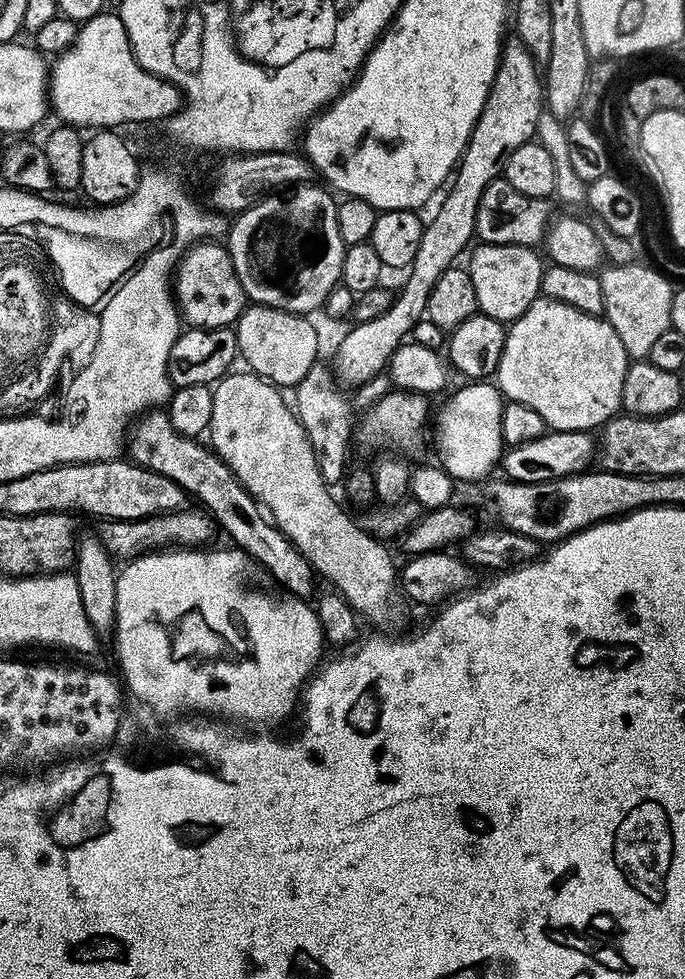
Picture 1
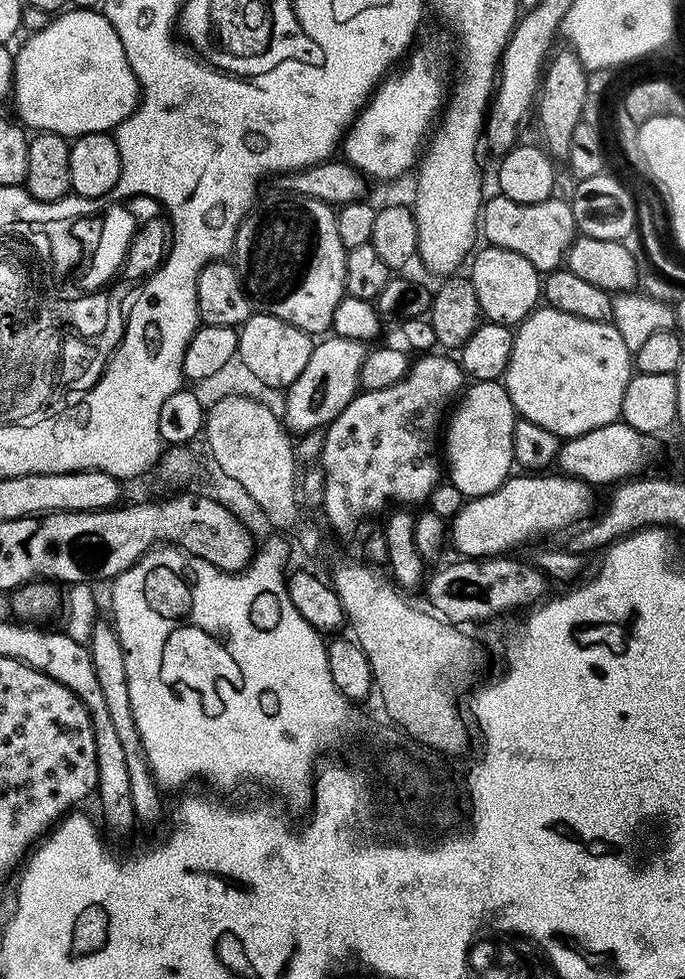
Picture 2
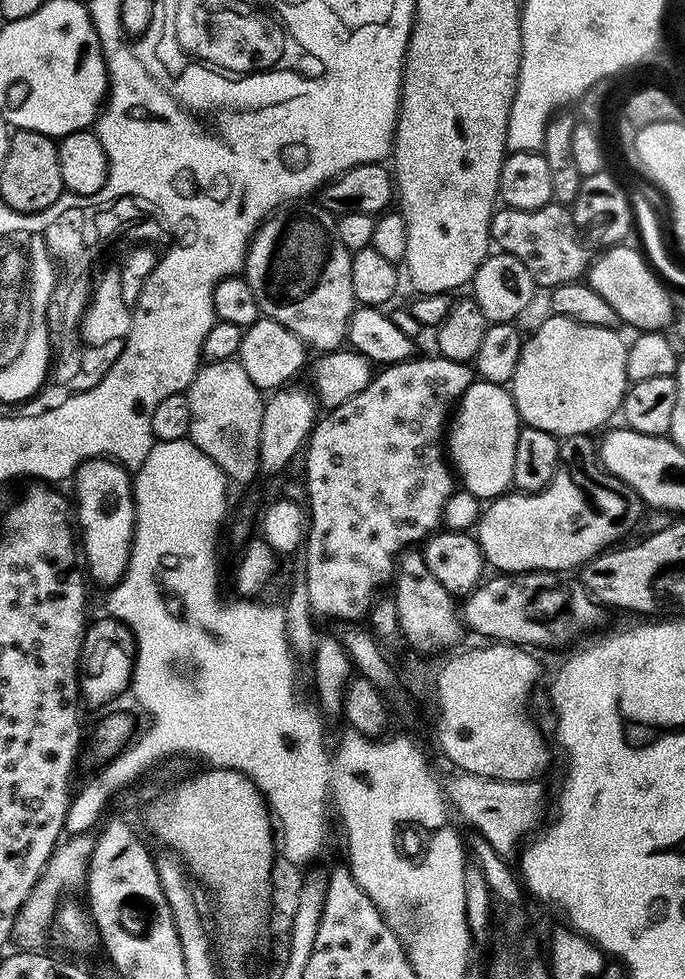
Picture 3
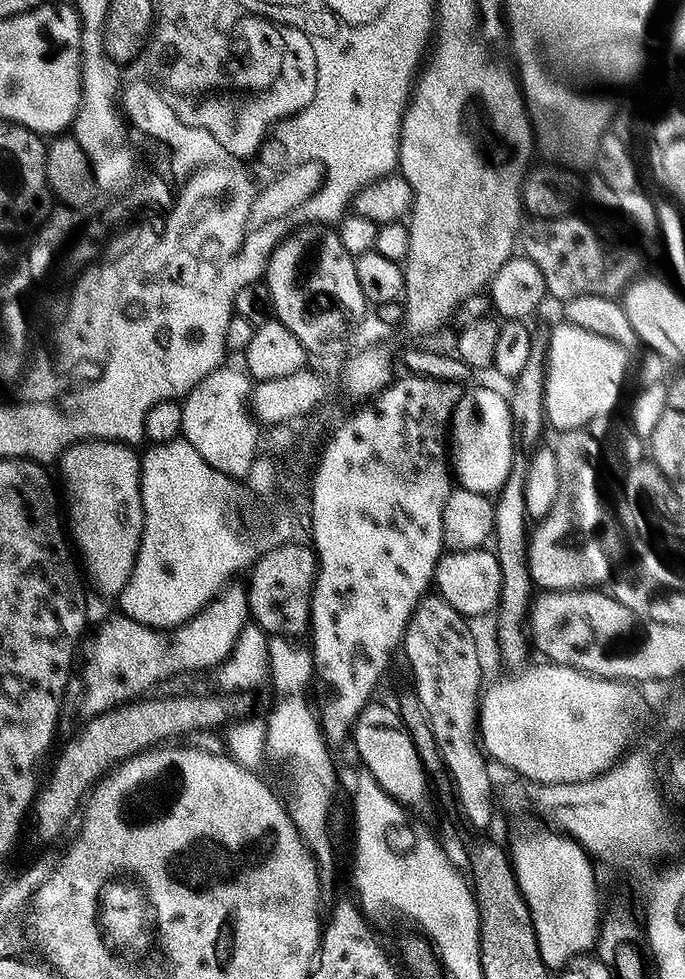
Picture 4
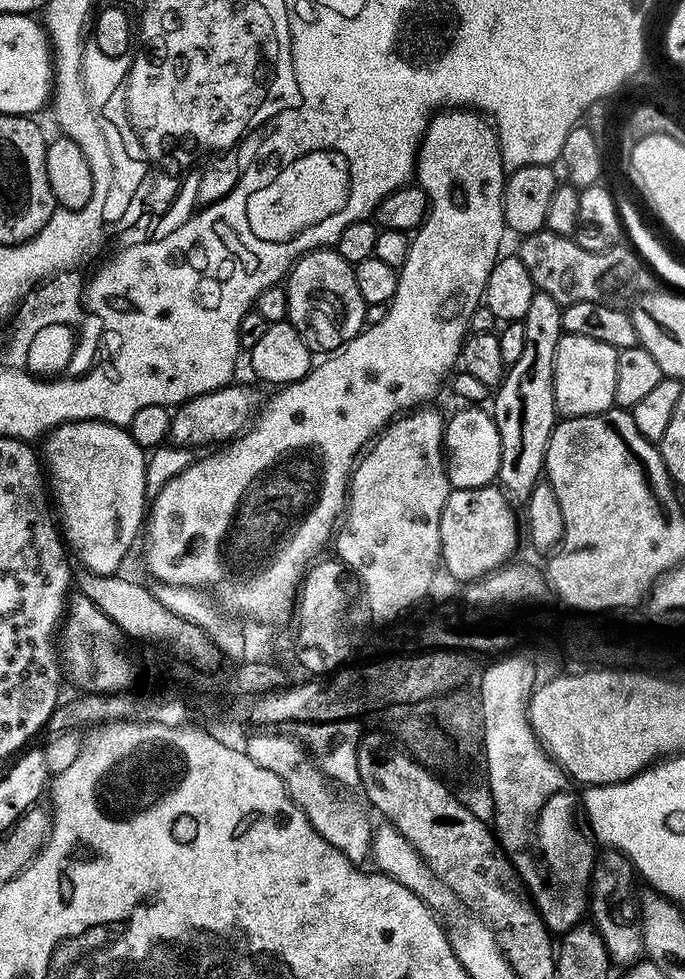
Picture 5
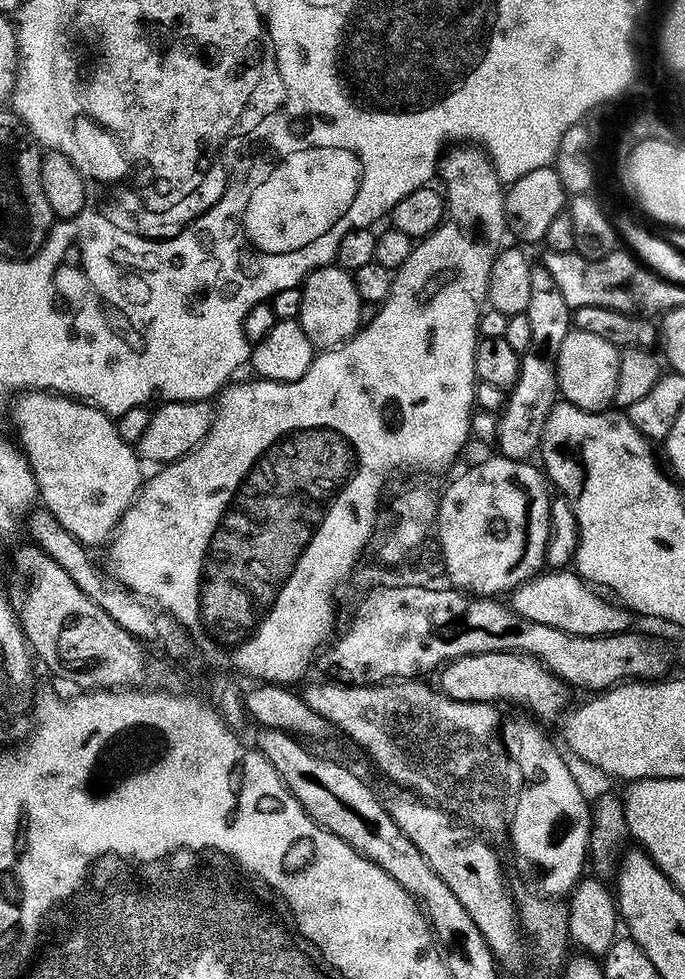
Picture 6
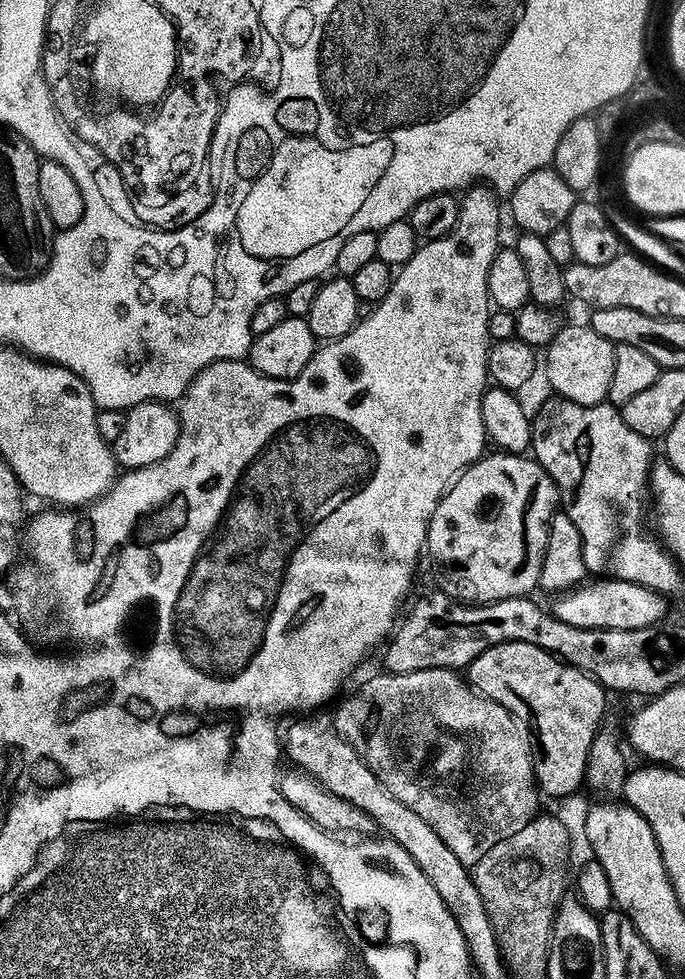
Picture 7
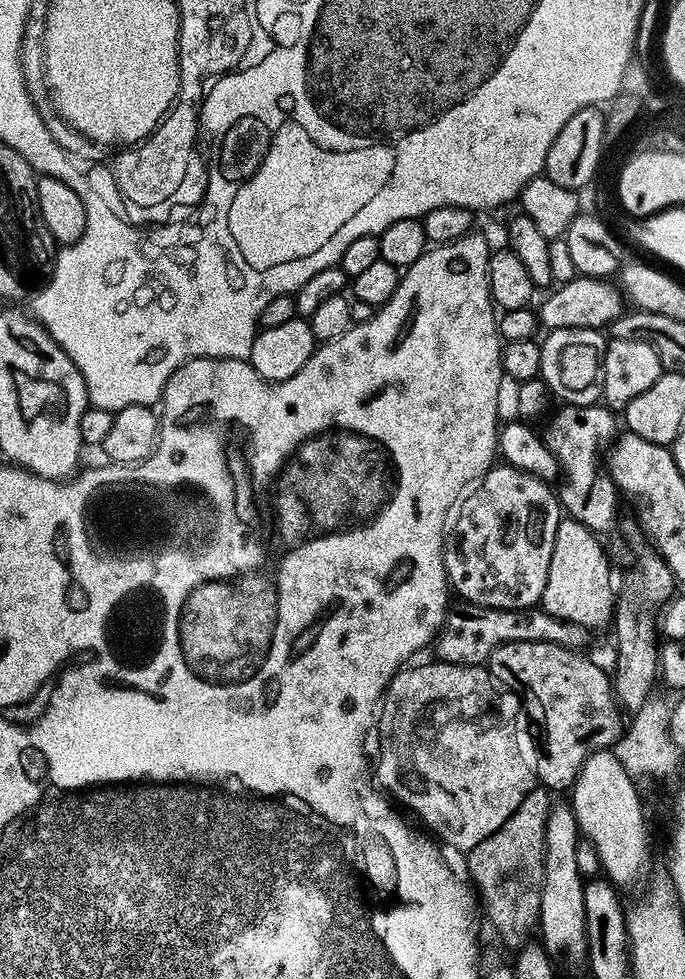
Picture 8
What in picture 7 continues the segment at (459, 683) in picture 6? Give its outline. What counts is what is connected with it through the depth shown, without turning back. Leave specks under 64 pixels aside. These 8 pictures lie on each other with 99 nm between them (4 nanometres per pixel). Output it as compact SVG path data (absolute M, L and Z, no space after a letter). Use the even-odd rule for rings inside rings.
M502 642L498 646L490 646L490 650L482 650L482 654L478 654L478 658L474 658L474 662L469 664L466 669L466 679L477 692L481 692L482 695L490 698L491 700L496 700L502 706L506 706L506 710L512 713L512 715L516 717L517 721L519 721L519 723L526 729L531 743L535 745L534 779L538 785L539 791L543 793L545 797L568 796L571 792L576 792L579 788L582 788L582 785L584 784L584 775L586 774L586 766L588 765L590 746L594 742L597 730L600 729L600 723L604 720L604 713L606 711L606 705L604 705L606 690L602 685L600 685L600 683L598 683L597 680L594 679L593 676L587 676L585 672L578 670L572 664L567 664L565 660L560 659L560 657L554 655L553 652L542 650L542 646L534 646L530 642Z

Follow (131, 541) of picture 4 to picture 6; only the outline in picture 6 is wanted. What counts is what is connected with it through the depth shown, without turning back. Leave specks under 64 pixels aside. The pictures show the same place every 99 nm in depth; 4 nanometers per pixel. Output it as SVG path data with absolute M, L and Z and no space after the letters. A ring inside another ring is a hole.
M24 390L11 401L11 404L12 424L16 427L14 436L24 451L29 466L32 467L39 503L47 508L48 513L54 518L58 518L61 526L79 544L103 545L115 533L116 523L132 505L142 487L142 461L135 447L119 436L113 417L83 400L61 396L52 390Z

